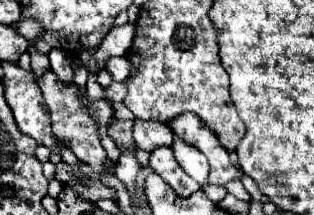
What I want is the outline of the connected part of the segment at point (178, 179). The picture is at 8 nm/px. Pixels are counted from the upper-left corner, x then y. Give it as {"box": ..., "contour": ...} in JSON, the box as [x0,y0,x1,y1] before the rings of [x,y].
{"box":[149,147,201,197],"contour":[[[159,147],[151,153],[151,161],[149,167],[161,175],[173,189],[177,195],[181,197],[189,197],[191,193],[195,193],[197,189],[201,189],[201,185],[197,181],[193,181],[183,169],[181,165],[175,161],[171,147]]]}

